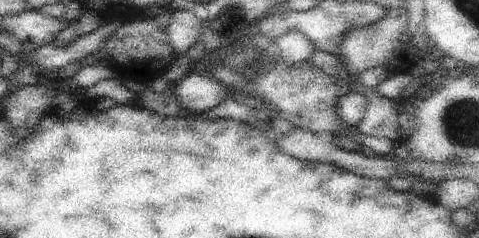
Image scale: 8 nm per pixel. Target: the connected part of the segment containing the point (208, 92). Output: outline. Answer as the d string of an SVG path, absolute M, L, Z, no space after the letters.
M186 73L186 77L182 77L182 81L172 87L178 97L180 109L188 109L192 111L192 115L202 115L210 109L216 109L230 93L224 83L196 73Z

